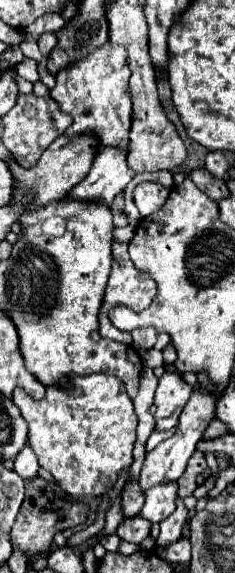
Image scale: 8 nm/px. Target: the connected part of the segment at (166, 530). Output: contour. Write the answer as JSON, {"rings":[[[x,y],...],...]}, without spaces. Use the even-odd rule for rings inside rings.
{"rings":[[[177,498],[177,508],[173,510],[173,514],[169,514],[163,522],[161,522],[161,534],[157,538],[157,546],[165,548],[173,542],[177,542],[181,538],[181,526],[187,518],[187,508],[183,506],[183,500]]]}

